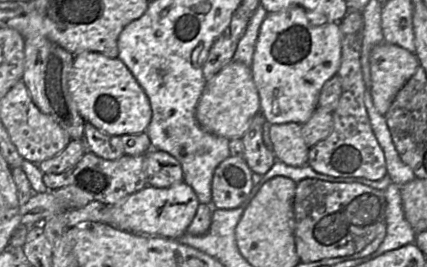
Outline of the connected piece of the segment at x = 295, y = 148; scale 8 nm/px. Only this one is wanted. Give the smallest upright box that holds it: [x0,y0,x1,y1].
[269,123,308,167]

